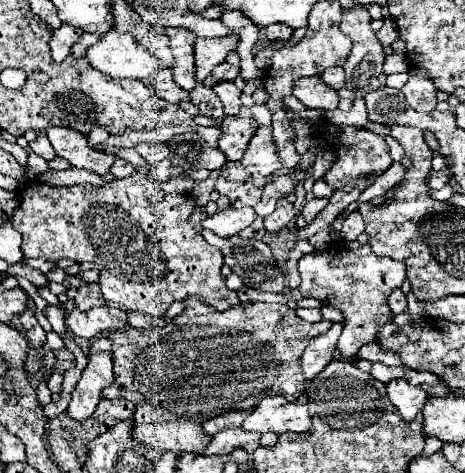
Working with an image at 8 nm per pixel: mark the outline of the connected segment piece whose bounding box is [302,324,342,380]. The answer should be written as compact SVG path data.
M334 324L326 334L312 338L302 354L302 364L306 364L306 380L314 380L328 362L332 362L332 352L340 338L340 324Z

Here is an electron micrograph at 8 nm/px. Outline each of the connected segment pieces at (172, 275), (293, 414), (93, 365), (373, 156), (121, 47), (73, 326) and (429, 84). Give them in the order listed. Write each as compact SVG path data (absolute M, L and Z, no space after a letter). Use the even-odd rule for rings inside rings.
M134 172L132 176L128 176L128 178L124 178L124 180L112 180L112 182L108 182L108 184L102 186L102 188L88 186L88 184L86 184L86 186L74 184L74 186L52 188L52 186L48 186L48 184L44 184L44 182L30 182L30 184L26 184L26 188L22 190L22 202L20 202L20 208L16 210L16 214L12 216L12 226L22 234L22 252L24 252L26 258L44 258L44 260L50 260L50 262L58 262L58 260L62 260L62 258L70 258L70 260L74 260L74 262L78 262L78 264L82 264L82 262L96 262L96 264L100 264L100 266L102 266L102 276L100 276L100 280L102 280L102 284L100 284L102 294L104 294L104 298L106 298L106 302L116 304L116 306L120 306L120 308L124 306L126 310L136 310L136 312L150 314L150 316L154 316L154 318L162 318L172 302L184 300L184 298L188 298L188 296L192 296L192 294L200 294L200 296L204 296L204 300L206 300L212 308L216 308L216 310L228 310L228 308L240 304L240 300L238 300L238 296L236 296L234 290L228 290L228 288L226 288L226 278L222 278L222 272L220 272L220 268L222 268L222 264L224 264L222 252L220 252L218 248L210 246L210 244L192 228L192 224L188 222L190 216L192 216L192 212L194 212L194 208L196 208L196 202L194 202L192 196L176 194L176 192L174 192L174 194L166 194L166 192L158 186L158 182L156 182L152 176L144 176L144 174L140 174L140 172Z
M300 394L294 402L288 402L284 396L266 396L258 402L254 412L244 420L244 430L250 432L308 432L310 414L308 414L308 396Z
M96 352L88 356L88 366L84 368L80 382L72 392L68 414L74 420L86 420L92 416L102 398L102 390L112 382L112 352Z
M344 126L338 134L330 134L328 140L332 144L336 144L336 152L338 152L338 160L336 164L326 172L324 182L328 186L332 186L334 190L340 190L348 184L354 184L360 178L368 178L368 176L382 176L390 166L392 166L392 158L390 158L390 148L384 140L384 136L372 134L364 128L356 128L356 126Z
M110 30L102 40L86 50L90 64L112 78L136 78L146 80L154 72L164 68L164 62L150 54L132 36Z
M78 308L66 314L66 328L78 338L94 338L104 332L122 330L128 324L128 316L120 308L92 308L88 312L80 312Z
M410 76L410 80L404 84L402 94L406 96L406 102L416 112L432 112L436 108L436 86L428 76Z

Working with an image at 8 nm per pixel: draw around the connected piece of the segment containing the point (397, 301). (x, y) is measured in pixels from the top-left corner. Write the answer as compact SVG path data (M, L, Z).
M396 290L396 292L392 294L392 298L388 298L388 304L390 304L390 308L392 308L394 314L400 314L400 312L406 312L406 310L408 310L406 296L404 296L402 290Z

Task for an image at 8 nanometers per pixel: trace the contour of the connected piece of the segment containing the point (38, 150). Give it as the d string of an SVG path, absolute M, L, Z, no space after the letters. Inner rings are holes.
M38 134L38 138L36 138L34 142L30 142L28 146L32 148L32 152L34 152L34 154L42 156L44 160L52 160L52 158L56 158L56 152L54 152L54 148L50 146L50 142L48 142L46 134Z

